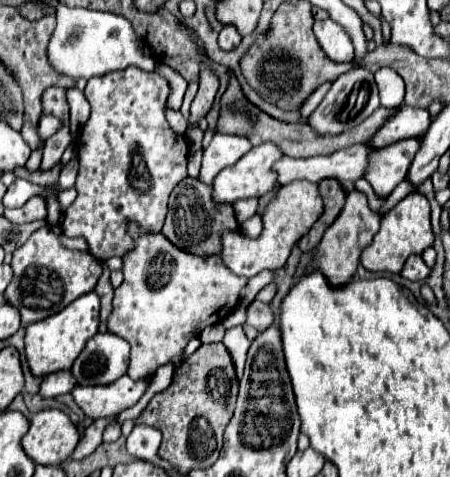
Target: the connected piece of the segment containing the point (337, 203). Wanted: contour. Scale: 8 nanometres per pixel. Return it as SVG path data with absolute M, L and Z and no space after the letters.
M325 178L321 180L319 184L319 194L323 198L323 214L319 216L319 220L311 226L311 232L305 234L305 238L299 240L299 248L301 252L309 252L313 250L321 238L323 238L323 232L333 224L333 220L339 216L343 204L345 204L345 198L347 198L347 192L345 188L341 186L341 182L337 182L337 178Z

